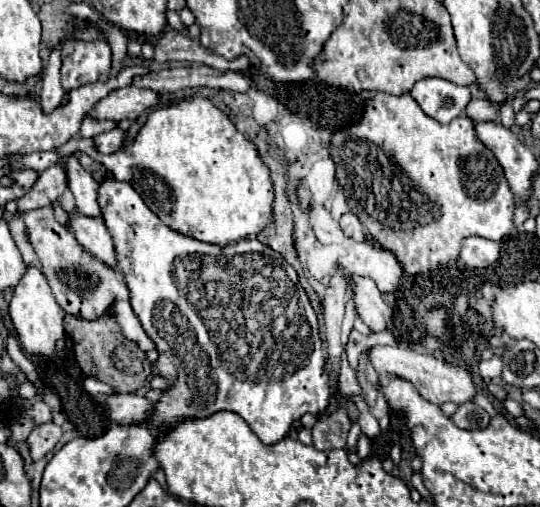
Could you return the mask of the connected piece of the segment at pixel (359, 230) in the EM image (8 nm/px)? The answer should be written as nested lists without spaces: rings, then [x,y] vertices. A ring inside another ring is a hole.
[[[347,213],[341,217],[341,229],[347,237],[355,239],[355,241],[367,241],[367,231],[363,227],[363,223],[353,215],[353,213]]]

